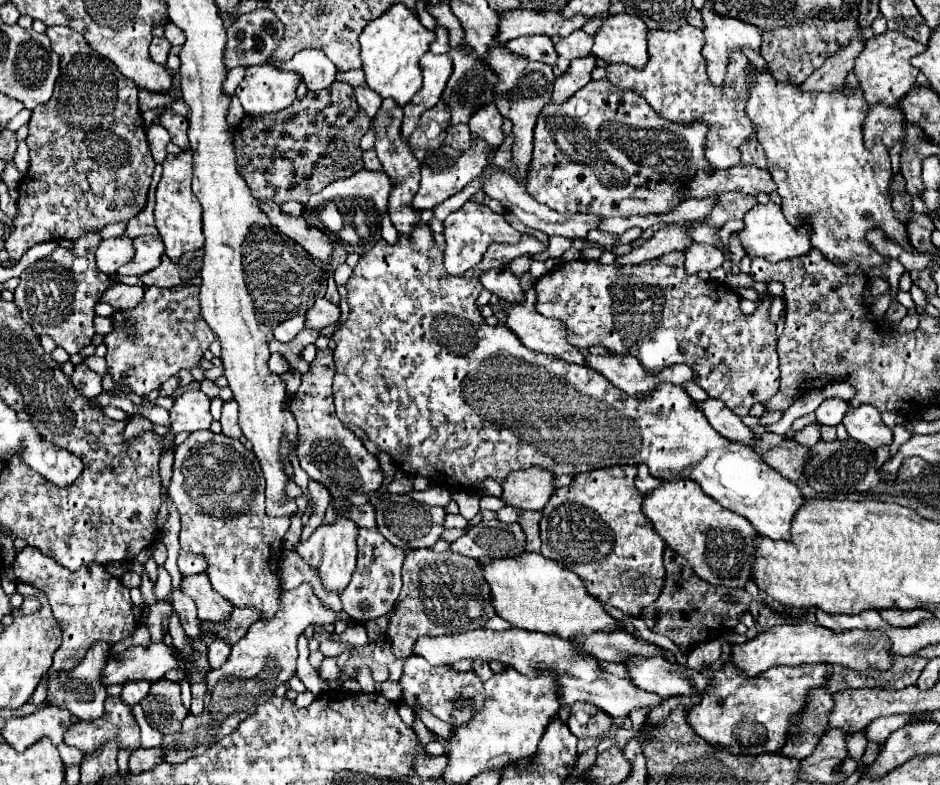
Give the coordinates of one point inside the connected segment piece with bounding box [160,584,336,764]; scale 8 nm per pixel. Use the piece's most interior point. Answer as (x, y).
(266, 657)

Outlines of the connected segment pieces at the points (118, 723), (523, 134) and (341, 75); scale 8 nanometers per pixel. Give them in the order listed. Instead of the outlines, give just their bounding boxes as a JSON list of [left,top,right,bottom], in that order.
[[64,698,140,754],[480,46,554,184],[336,70,366,88]]

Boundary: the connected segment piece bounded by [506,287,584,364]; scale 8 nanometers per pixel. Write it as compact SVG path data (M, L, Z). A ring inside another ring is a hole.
M534 287L528 289L526 292L526 298L518 304L512 304L506 308L506 326L520 338L520 342L528 348L528 350L534 350L534 352L542 352L542 354L550 354L550 356L556 356L556 358L562 358L566 362L574 362L574 364L584 364L584 356L578 352L576 346L568 344L566 340L566 332L564 332L564 326L560 320L554 320L554 318L544 318L536 312L536 291Z

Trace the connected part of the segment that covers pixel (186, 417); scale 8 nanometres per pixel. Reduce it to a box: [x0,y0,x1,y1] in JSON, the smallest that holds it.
[164,390,212,451]

